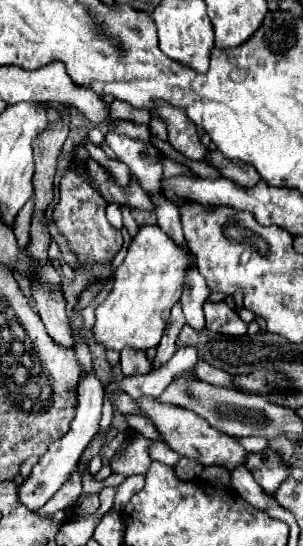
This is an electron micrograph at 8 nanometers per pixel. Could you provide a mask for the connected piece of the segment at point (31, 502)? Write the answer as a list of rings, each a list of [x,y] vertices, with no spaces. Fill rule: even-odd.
[[[78,340],[74,346],[74,352],[78,356],[78,360],[84,366],[82,372],[82,380],[78,386],[78,408],[76,408],[76,418],[70,424],[70,432],[66,436],[62,436],[60,440],[56,440],[54,444],[50,444],[48,452],[40,458],[40,462],[34,466],[32,476],[20,486],[20,502],[24,506],[28,506],[30,510],[38,510],[42,508],[52,496],[54,492],[60,490],[60,486],[68,480],[68,476],[72,474],[72,470],[76,468],[84,448],[88,446],[88,442],[94,438],[94,434],[98,432],[98,422],[100,422],[100,412],[102,412],[102,398],[104,398],[104,386],[100,384],[100,380],[96,378],[94,370],[92,370],[92,360],[90,360],[90,350],[88,344],[84,340]]]

